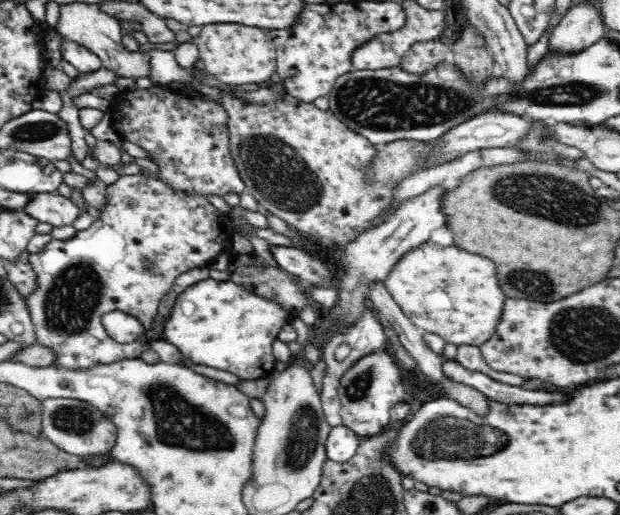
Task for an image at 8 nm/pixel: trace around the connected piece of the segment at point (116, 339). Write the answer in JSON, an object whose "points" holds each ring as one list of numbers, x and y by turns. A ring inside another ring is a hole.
{"points":[[119,310,103,315,102,325,108,333,111,345,145,340,147,331,152,329,151,326,144,327,137,318]]}

